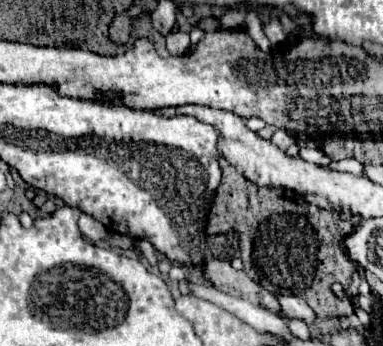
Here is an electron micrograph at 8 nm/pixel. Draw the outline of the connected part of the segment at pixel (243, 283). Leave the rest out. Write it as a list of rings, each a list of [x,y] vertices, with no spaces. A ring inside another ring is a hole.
[[[217,258],[207,260],[205,268],[203,268],[203,274],[221,292],[243,298],[243,300],[247,300],[255,306],[263,306],[267,310],[273,310],[279,316],[285,316],[281,312],[281,306],[279,306],[277,298],[271,292],[261,288],[257,282],[253,282],[243,270],[233,270],[227,260],[217,260]]]

